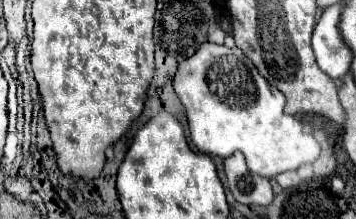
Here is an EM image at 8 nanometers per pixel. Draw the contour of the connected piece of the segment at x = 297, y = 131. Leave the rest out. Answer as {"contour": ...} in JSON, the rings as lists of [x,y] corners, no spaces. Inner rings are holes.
{"contour":[[[211,42],[201,44],[201,48],[195,52],[195,56],[191,56],[179,64],[179,70],[173,78],[173,88],[175,88],[181,104],[185,106],[191,142],[203,154],[229,158],[233,152],[239,150],[239,152],[243,152],[243,156],[247,160],[247,168],[253,174],[259,174],[265,178],[275,178],[281,172],[297,170],[303,164],[313,164],[321,154],[319,142],[315,140],[313,134],[303,130],[301,120],[297,120],[295,116],[287,116],[283,112],[285,96],[281,92],[277,92],[277,88],[273,88],[259,74],[259,70],[249,62],[249,58],[245,58],[245,54],[239,48],[217,46]]]}

